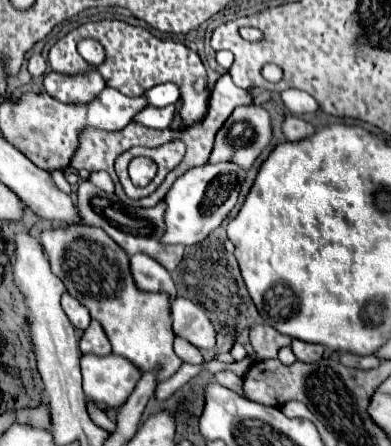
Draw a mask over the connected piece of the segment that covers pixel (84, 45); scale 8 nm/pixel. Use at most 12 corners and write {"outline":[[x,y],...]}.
{"outline":[[82,40],[77,49],[92,66],[105,58],[103,47],[95,40]]}

